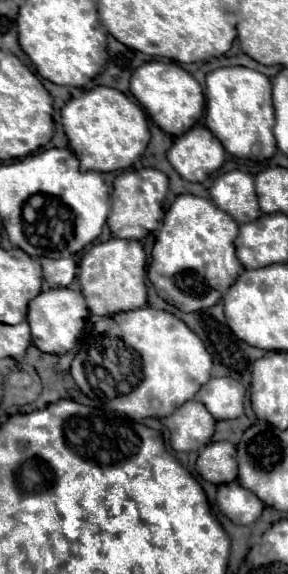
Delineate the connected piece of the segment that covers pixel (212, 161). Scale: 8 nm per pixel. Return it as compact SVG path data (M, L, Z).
M206 126L190 128L168 150L168 160L174 170L190 182L202 182L224 164L224 158L226 150Z

